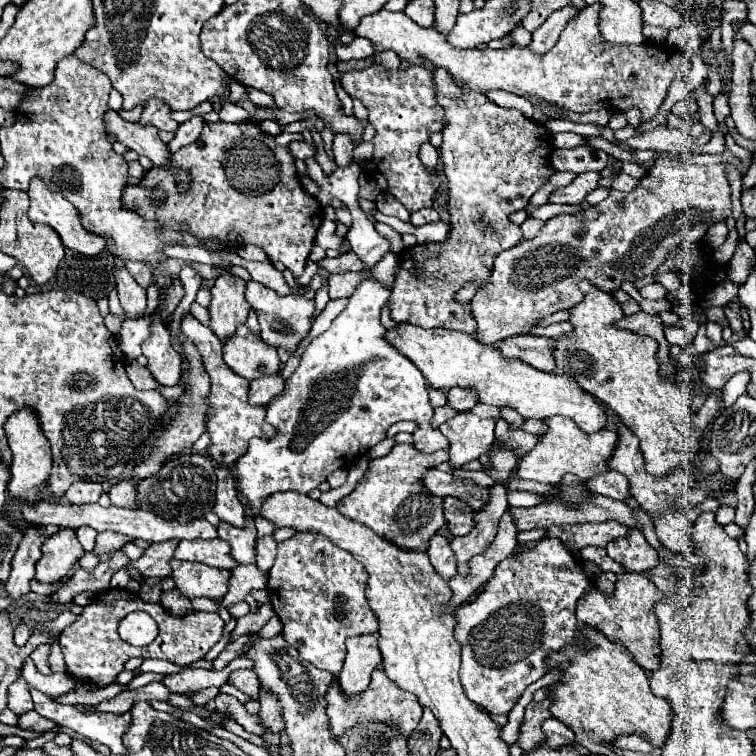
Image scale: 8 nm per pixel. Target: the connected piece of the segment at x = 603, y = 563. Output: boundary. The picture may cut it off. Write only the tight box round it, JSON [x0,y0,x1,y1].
[581,547,627,575]

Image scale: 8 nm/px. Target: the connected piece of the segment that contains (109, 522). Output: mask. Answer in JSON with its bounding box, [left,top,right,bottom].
[23,501,217,543]

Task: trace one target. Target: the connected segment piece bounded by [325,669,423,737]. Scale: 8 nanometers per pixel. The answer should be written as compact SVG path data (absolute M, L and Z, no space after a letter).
M375 669L371 685L365 691L357 693L357 697L351 697L351 699L341 697L341 687L337 685L337 677L335 677L333 685L329 685L329 689L327 689L325 699L329 703L327 715L331 719L333 737L341 737L347 729L351 729L359 721L367 721L367 719L369 721L383 721L387 725L397 725L397 727L401 727L403 735L409 737L409 733L413 733L413 729L419 725L419 719L423 713L423 707L419 705L419 701L411 693L397 689L397 685L393 685L393 681L389 681L389 677L385 677L385 673L381 669Z

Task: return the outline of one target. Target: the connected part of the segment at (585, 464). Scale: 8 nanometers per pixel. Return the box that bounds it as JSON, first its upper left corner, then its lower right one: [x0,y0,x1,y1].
[517,417,617,485]

